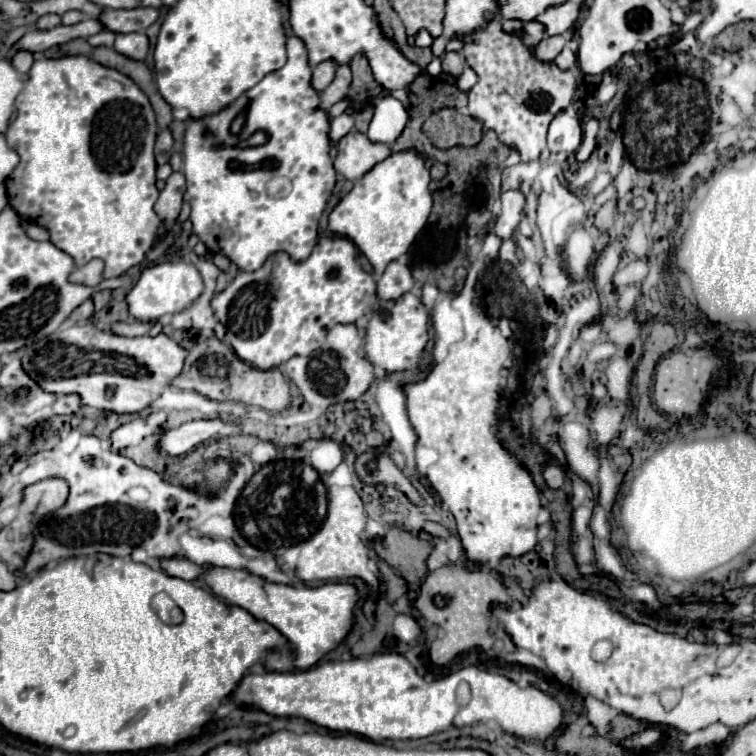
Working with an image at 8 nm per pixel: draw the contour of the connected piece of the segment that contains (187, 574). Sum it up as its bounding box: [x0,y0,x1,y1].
[162,558,200,580]

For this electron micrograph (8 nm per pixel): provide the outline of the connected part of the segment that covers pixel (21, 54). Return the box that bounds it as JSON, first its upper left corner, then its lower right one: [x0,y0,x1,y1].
[12,50,34,74]

